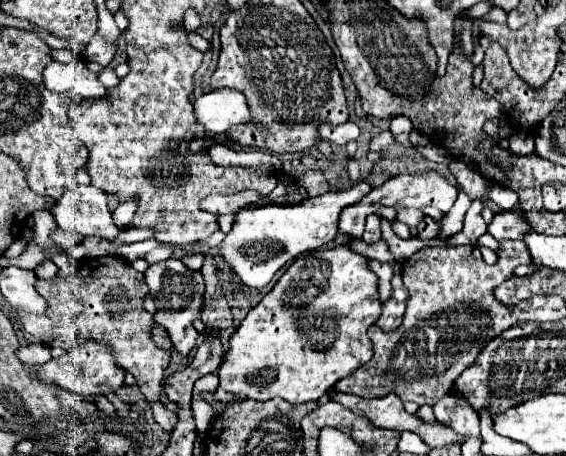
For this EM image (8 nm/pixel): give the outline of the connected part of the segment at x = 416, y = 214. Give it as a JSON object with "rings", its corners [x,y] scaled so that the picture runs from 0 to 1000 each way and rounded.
{"rings":[[[717,456],[703,461],[700,480],[719,491],[723,498],[737,498],[749,474],[751,469],[739,458]]]}

